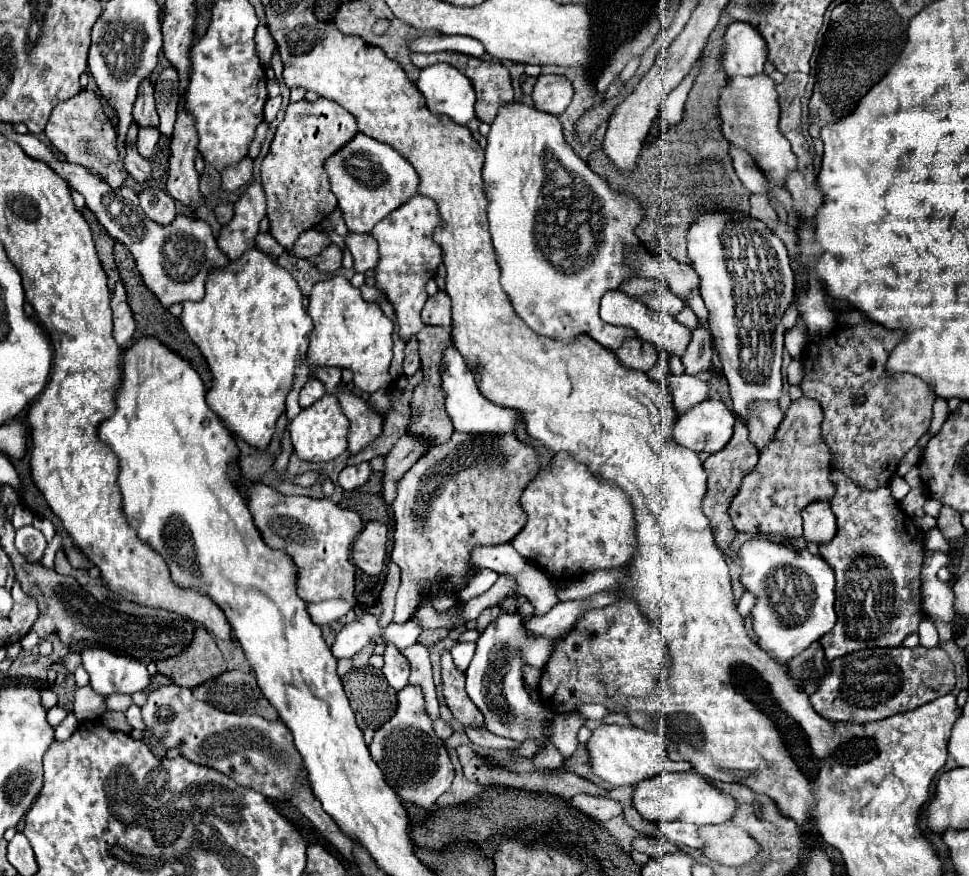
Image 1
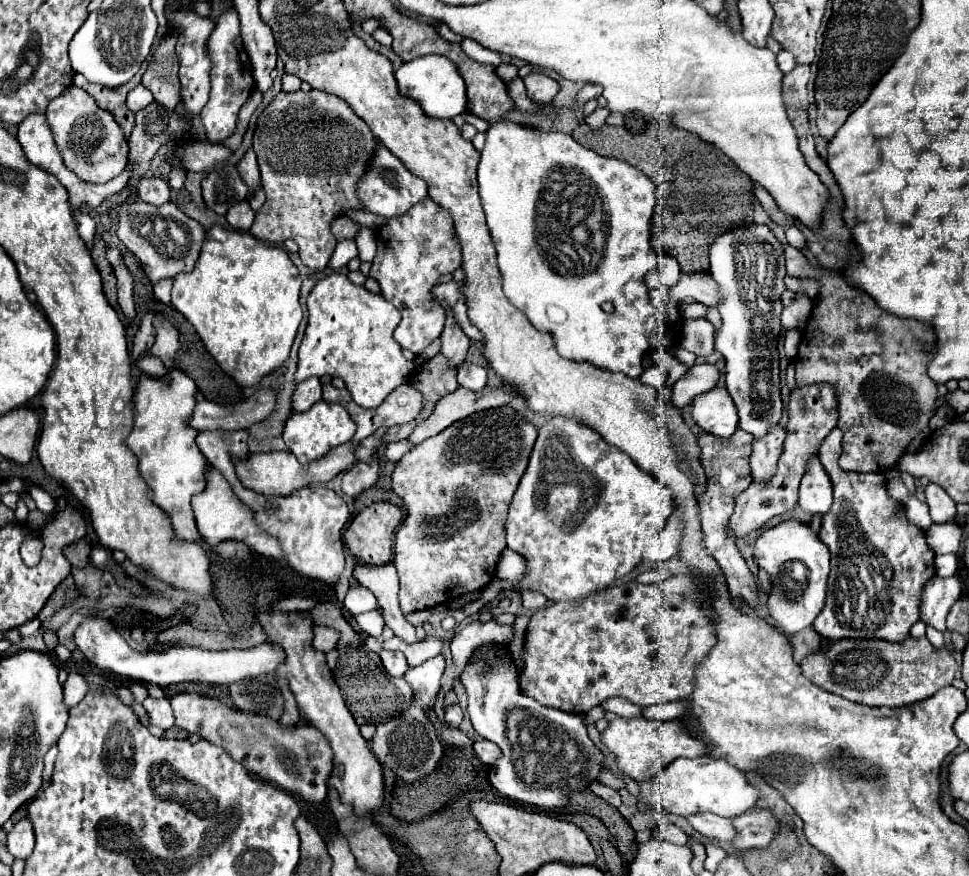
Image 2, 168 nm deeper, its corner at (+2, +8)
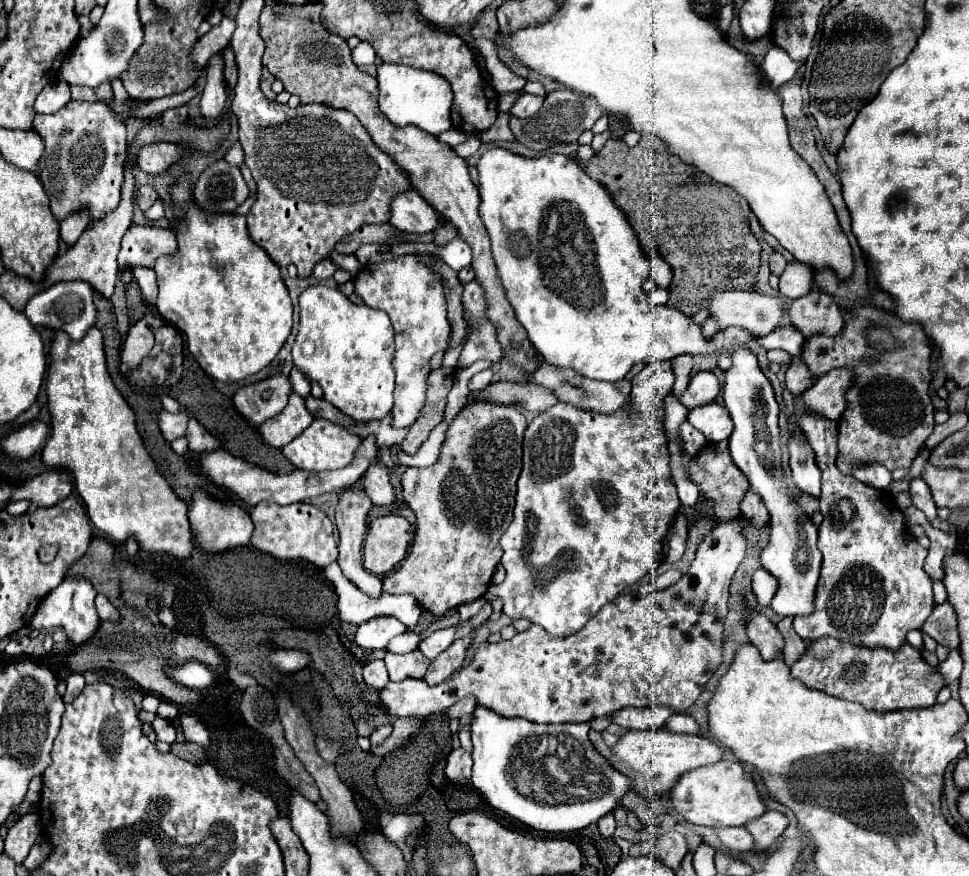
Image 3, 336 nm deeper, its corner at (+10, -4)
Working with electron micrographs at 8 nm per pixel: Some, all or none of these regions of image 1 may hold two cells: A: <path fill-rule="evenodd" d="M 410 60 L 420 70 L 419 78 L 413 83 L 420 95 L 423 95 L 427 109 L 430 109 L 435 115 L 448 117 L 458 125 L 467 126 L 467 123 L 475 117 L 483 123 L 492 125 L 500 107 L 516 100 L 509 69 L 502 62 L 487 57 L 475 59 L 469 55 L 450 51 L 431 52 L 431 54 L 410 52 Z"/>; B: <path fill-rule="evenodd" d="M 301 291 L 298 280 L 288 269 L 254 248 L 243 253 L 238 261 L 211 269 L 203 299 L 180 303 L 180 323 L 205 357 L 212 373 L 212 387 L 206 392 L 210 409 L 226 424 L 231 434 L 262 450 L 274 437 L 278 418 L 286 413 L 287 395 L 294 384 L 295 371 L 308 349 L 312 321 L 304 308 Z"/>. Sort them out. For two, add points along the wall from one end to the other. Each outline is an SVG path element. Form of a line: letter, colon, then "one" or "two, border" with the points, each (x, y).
A: two, border (420, 70), (435, 62), (446, 62), (457, 68), (468, 79), (474, 91), (476, 116)
B: one

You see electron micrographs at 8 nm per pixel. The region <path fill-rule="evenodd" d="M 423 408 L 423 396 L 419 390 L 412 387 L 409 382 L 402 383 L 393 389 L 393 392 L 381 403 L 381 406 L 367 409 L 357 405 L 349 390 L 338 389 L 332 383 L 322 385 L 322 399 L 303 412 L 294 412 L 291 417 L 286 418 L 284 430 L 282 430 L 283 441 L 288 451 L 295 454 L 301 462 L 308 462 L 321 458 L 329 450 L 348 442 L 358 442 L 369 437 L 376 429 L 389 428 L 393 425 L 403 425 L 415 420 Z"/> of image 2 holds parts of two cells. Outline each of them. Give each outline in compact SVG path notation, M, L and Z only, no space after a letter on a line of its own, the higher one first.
M409 382L402 383L402 385L393 389L393 392L381 403L381 406L374 407L373 409L367 409L362 405L357 405L357 403L353 401L353 398L351 398L348 389L338 389L334 387L332 383L322 385L322 399L333 403L340 403L347 409L350 417L352 417L355 424L357 424L356 433L352 438L352 442L356 444L362 441L362 439L365 439L365 437L369 437L376 429L389 428L393 425L403 425L411 420L415 420L421 412L421 408L423 408L423 396L421 396L420 391L412 387Z
M320 399L309 409L303 412L294 412L291 417L286 418L282 437L288 451L295 454L299 461L308 462L321 458L329 450L341 444L352 442L356 430L357 424L355 424L355 421L353 421L343 405Z

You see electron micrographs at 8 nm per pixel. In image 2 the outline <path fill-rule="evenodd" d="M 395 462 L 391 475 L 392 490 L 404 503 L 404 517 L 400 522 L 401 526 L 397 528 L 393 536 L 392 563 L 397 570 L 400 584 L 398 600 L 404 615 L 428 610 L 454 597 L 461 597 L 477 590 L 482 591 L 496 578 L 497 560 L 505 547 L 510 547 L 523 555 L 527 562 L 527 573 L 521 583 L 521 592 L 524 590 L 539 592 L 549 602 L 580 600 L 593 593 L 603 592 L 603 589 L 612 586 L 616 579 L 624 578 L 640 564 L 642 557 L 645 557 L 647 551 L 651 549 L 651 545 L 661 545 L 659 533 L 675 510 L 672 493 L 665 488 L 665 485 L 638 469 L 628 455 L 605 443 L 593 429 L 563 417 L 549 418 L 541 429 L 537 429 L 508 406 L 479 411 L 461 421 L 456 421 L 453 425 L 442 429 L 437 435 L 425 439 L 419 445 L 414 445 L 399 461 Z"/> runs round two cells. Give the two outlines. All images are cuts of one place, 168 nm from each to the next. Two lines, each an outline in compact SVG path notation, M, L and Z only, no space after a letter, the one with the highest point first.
M499 406L492 409L473 413L461 421L456 421L453 425L449 425L446 429L442 429L437 435L425 439L419 445L414 445L413 448L399 461L395 461L395 468L391 475L392 490L402 499L404 503L404 517L393 536L393 555L392 563L396 567L398 581L400 584L398 600L401 612L404 615L414 613L419 610L428 610L434 605L448 602L452 598L461 597L468 593L475 592L485 588L494 578L496 572L496 564L502 549L506 547L506 517L510 501L513 494L517 490L519 481L527 470L528 461L538 437L538 429L530 424L520 414L517 414L514 409L508 406Z
M563 417L549 418L548 422L541 429L538 429L538 437L532 449L527 470L525 470L517 490L513 494L506 517L506 547L510 547L513 551L523 555L525 562L527 562L527 573L523 583L521 583L520 591L533 590L539 592L549 602L580 600L580 598L591 596L593 593L603 592L603 589L612 586L616 579L624 578L640 564L642 557L645 557L647 551L651 549L651 545L661 545L659 533L661 533L662 527L665 526L674 510L670 490L665 488L665 485L658 480L654 480L654 477L638 469L628 455L605 443L603 438L593 429Z

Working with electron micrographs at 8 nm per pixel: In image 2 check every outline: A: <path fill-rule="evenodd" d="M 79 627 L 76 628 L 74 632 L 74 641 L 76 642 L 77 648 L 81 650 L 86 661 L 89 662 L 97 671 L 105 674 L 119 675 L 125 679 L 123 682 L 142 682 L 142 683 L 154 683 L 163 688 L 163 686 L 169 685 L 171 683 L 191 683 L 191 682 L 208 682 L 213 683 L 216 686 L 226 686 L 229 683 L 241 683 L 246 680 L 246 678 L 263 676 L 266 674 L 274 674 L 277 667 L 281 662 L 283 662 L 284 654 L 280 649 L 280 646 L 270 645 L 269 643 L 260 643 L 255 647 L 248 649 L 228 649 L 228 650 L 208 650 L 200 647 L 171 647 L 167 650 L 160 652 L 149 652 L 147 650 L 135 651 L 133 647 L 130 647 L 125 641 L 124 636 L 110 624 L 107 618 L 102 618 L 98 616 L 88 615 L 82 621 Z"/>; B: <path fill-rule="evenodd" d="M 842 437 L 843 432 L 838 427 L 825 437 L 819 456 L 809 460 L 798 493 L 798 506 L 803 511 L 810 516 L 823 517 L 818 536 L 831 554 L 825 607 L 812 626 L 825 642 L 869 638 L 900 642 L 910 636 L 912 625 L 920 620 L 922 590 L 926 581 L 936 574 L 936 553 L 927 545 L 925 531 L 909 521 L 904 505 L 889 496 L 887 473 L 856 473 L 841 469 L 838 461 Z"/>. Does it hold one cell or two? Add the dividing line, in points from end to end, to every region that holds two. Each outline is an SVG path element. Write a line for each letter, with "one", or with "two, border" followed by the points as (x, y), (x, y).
A: one
B: two, border (818, 457), (818, 461), (830, 480), (832, 492), (832, 504), (822, 516)

